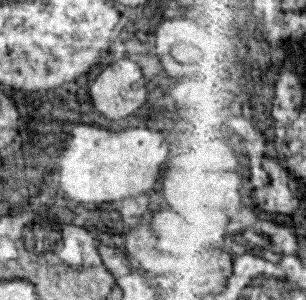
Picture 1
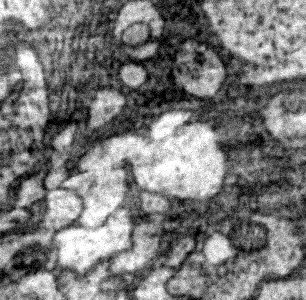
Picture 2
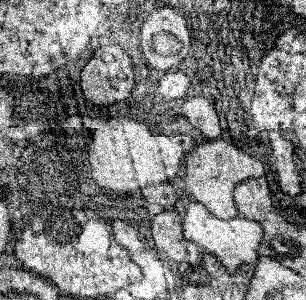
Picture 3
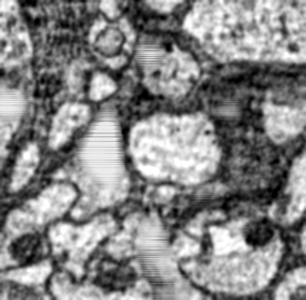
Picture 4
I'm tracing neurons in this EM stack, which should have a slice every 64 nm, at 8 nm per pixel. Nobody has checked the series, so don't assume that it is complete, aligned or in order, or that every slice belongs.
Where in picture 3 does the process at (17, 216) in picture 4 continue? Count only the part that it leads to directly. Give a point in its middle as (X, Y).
(297, 248)

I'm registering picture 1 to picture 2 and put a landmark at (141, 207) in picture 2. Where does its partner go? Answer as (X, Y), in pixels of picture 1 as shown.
(150, 210)

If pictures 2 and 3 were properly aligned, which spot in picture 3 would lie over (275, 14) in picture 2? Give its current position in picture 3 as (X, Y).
(26, 23)

